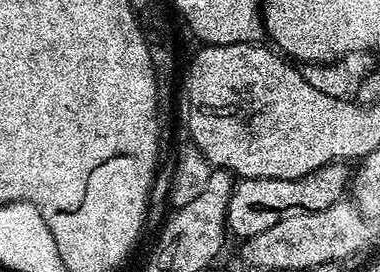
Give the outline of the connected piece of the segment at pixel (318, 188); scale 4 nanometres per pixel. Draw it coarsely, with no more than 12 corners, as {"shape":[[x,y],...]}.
{"shape":[[346,165],[303,178],[241,178],[228,231],[263,234],[288,212],[327,210],[347,192]]}

